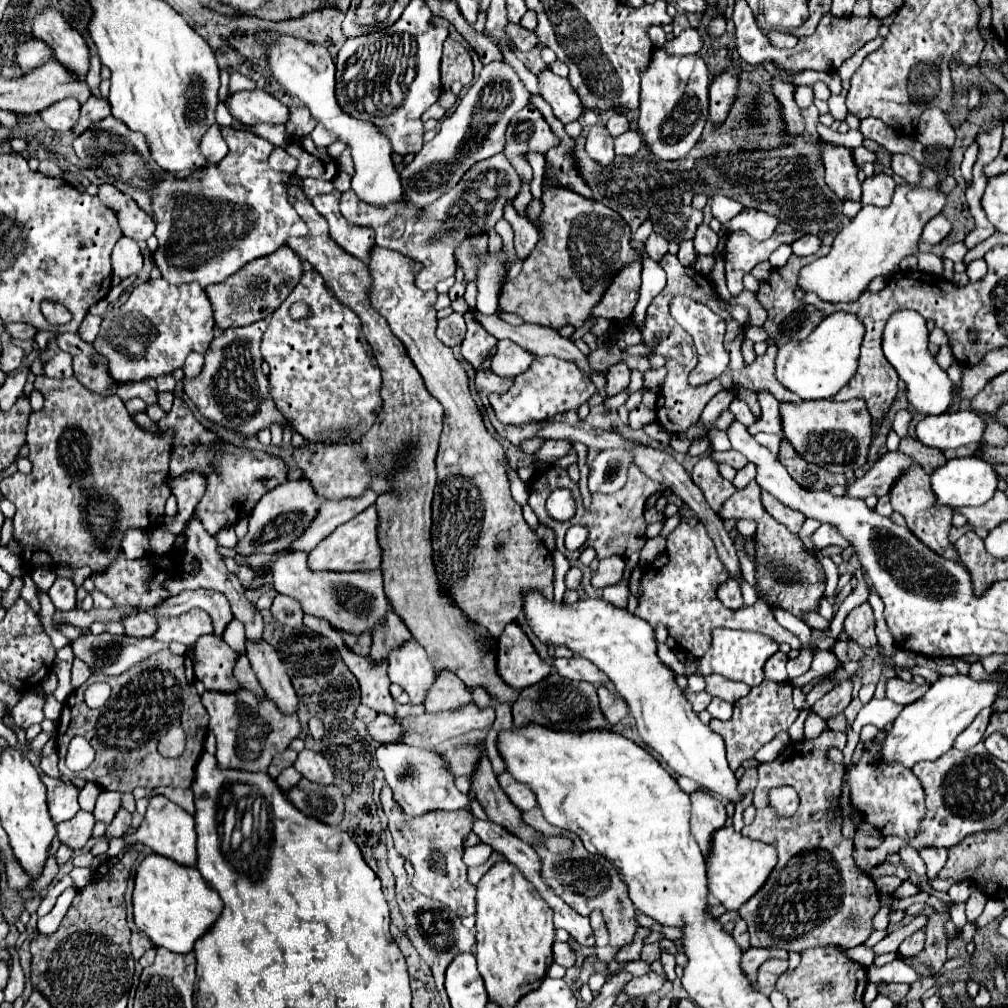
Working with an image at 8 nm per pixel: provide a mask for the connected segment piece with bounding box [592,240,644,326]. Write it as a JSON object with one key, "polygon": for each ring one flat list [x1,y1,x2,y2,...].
{"polygon":[[632,240,632,250,638,258,624,266,624,270,620,270,616,278,612,278,600,304,592,308,592,316,608,318,610,322,614,322,614,326,632,316,632,310,640,298,640,264,644,256,644,242]]}

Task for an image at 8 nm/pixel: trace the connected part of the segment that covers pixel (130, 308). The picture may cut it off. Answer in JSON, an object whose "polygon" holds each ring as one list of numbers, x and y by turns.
{"polygon":[[158,278,136,286,118,312,114,310,110,316,104,316,100,334,92,346,108,360,108,374,112,380,122,384,172,374,184,366,190,352,204,354,212,338,214,316,204,288,198,282,176,286]]}

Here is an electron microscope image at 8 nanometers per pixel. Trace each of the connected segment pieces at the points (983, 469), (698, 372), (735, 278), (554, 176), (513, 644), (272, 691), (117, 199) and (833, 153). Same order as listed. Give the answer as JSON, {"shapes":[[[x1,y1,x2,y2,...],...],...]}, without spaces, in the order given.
{"shapes":[[[952,458,946,462,946,466,934,470,934,474,930,476,932,480,932,490,936,494,936,498,942,504,948,504,952,508,960,508,960,506,982,506,984,502,988,502,996,488,998,488,998,472,994,470,992,464,980,460,980,458]],[[676,296,672,300,670,312,672,312,674,320,694,338,694,344,696,344,696,350,698,350,698,366,690,372,690,384,698,386,698,384,712,382,714,378,718,378,728,368,728,362,730,362,730,356,728,356,728,352,724,350,724,344,722,344,724,332,726,332,726,322,718,314,714,314,708,306,694,302,690,298,680,298,680,296]],[[794,230,792,234,774,234,774,236,770,236,764,242,754,240,746,232,732,232,732,234,728,234,726,254,724,254,728,290,730,292,740,292,744,288,742,286,744,274,748,274,758,262,768,260,768,256,780,244,792,244,798,238,802,238,804,234,806,232,802,232,802,230]],[[534,96,532,104,542,112,542,116,550,124,552,132,562,140,560,146,556,146,556,148,548,150,548,154,544,154,544,158,546,158,544,182,556,182,558,186,570,188,570,190,574,190,576,194,580,194,584,198,592,198,590,188,586,186,586,182,580,178,580,174,572,166,572,162,574,162,574,158,572,158,574,140,564,132,564,124,558,118,554,118,552,108,540,96]],[[516,622,508,624,498,644,498,674,504,682,516,690,524,690,542,682,550,672,552,668,540,660,520,626]],[[264,640,258,644,254,642,246,644,248,644,248,660,260,686,266,690,266,698,272,700,282,714,296,714,298,696,276,650]],[[112,184,100,186,98,198,100,202,104,202,104,206,116,212,124,236,136,242,144,242,154,234,154,220,144,210,140,210,140,206,132,202,132,198,116,190]],[[826,144,822,162,826,168,824,180,828,182,830,190,840,198,840,200,860,200,862,196,862,186,856,178,856,164,852,160,852,150,844,146,834,146]]]}

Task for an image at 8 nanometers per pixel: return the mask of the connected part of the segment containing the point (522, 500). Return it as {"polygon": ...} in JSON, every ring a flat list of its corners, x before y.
{"polygon":[[509,465,507,467,508,480,510,480,510,490,514,500,524,506,528,502,528,486,520,480,517,472]]}

